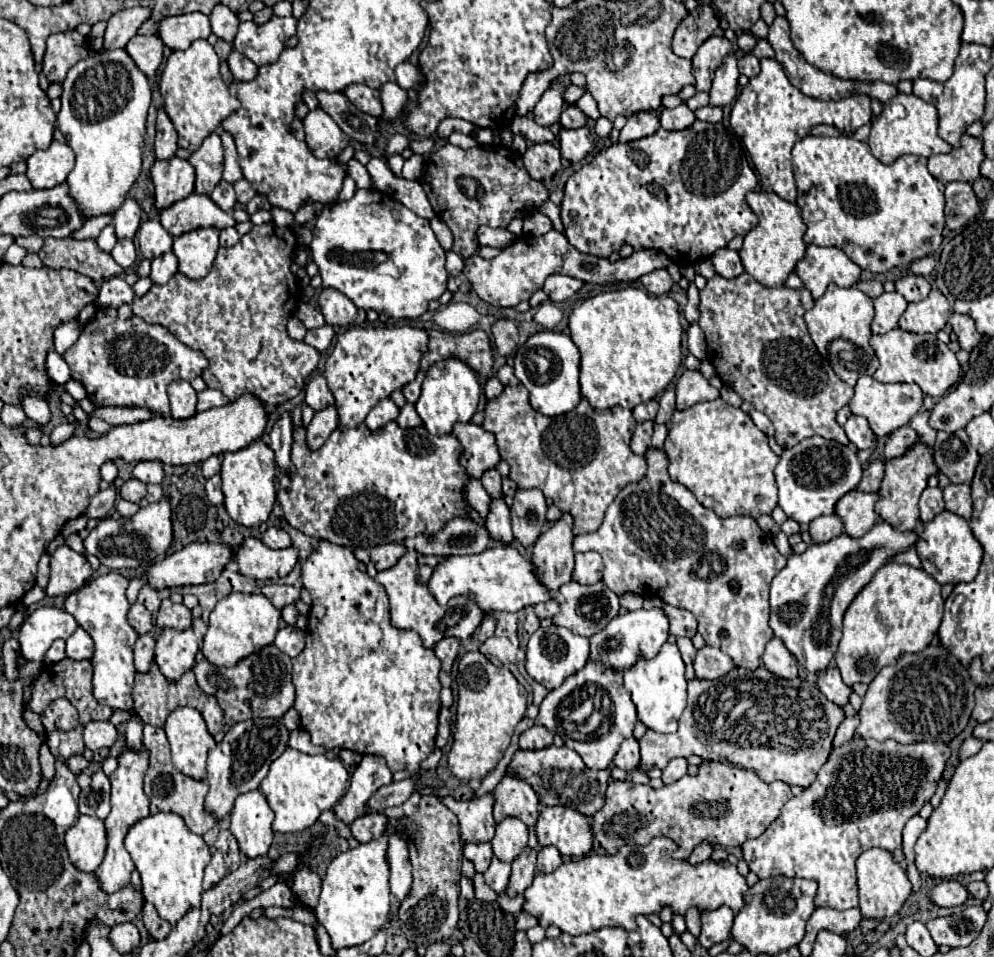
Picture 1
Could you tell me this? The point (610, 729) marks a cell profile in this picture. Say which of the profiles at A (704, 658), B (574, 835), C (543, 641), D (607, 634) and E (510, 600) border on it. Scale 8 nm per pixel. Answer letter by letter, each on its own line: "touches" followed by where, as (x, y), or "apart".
A: apart
B: apart
C: touches (568, 677)
D: touches (605, 665)
E: apart

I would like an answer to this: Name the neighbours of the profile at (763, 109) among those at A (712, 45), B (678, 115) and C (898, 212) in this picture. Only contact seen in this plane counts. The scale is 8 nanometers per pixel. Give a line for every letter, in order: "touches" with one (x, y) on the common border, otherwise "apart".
A: apart
B: apart
C: touches (792, 168)

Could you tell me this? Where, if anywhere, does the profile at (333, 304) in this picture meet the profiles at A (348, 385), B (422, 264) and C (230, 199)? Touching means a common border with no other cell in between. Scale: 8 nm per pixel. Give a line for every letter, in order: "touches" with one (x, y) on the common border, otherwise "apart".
A: touches (354, 324)
B: touches (346, 297)
C: apart

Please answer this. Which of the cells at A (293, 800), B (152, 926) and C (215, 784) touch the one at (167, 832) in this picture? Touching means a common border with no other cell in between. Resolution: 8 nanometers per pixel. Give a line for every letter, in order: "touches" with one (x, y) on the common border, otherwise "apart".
A: apart
B: touches (158, 912)
C: apart

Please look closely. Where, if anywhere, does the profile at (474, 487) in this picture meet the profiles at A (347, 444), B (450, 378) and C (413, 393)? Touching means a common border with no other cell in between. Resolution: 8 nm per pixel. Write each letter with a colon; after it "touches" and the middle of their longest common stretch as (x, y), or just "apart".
A: touches (463, 491)
B: apart
C: apart

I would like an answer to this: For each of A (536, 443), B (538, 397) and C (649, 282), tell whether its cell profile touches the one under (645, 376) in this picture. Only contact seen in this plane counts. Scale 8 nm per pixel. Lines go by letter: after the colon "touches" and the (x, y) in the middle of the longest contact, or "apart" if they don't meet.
A: touches (604, 409)
B: touches (580, 362)
C: touches (651, 293)

